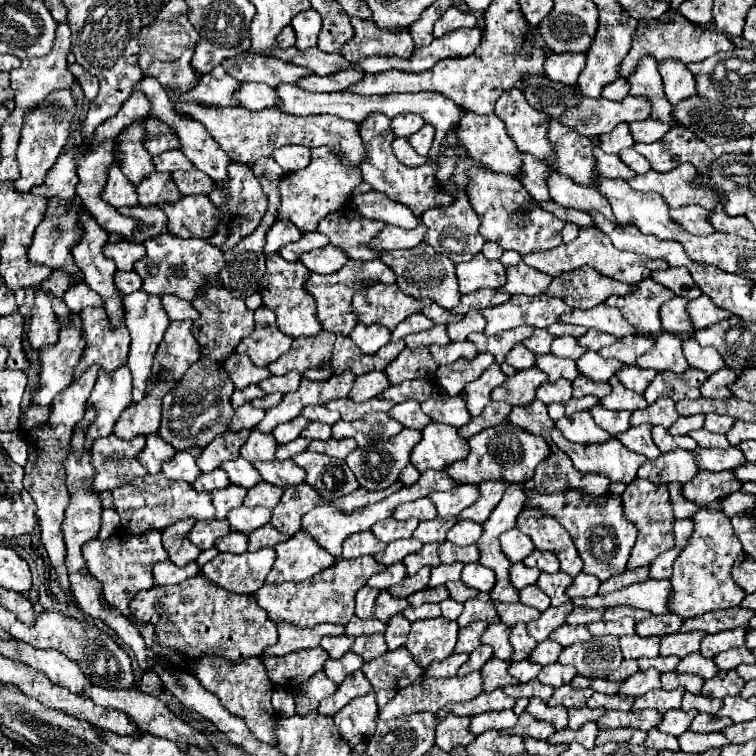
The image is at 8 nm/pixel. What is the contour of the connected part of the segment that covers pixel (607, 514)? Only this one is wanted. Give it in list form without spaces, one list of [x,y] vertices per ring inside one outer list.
[[[576,488],[564,490],[564,496],[560,498],[558,494],[540,494],[534,490],[526,490],[526,494],[528,494],[526,504],[534,504],[534,508],[542,508],[544,512],[550,512],[568,530],[580,552],[580,558],[584,560],[586,574],[594,574],[604,582],[626,570],[626,562],[630,558],[630,550],[636,542],[638,530],[630,520],[626,520],[620,496],[606,494],[594,498],[594,496],[586,496],[582,490]]]

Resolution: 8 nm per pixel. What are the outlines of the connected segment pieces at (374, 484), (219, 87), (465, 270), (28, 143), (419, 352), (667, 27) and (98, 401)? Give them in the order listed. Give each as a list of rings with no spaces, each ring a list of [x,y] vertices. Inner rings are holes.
[[[404,428],[394,440],[374,444],[368,448],[356,448],[346,456],[346,464],[354,472],[362,488],[384,490],[398,480],[402,468],[408,466],[412,448],[422,440],[418,430]]]
[[[218,66],[198,80],[186,100],[196,100],[206,106],[236,106],[232,94],[238,84],[238,80],[234,80],[228,72],[224,72],[222,66]]]
[[[482,252],[470,262],[456,266],[460,294],[470,294],[480,288],[502,288],[506,282],[506,268],[500,260],[488,260]]]
[[[62,90],[62,92],[52,92],[38,108],[34,108],[34,112],[26,116],[26,126],[22,128],[22,138],[16,152],[20,178],[14,180],[14,188],[18,192],[30,192],[34,186],[40,186],[44,182],[48,170],[54,166],[56,158],[66,146],[74,114],[76,114],[74,96],[70,90]]]
[[[404,348],[390,366],[386,366],[386,376],[390,384],[400,384],[406,380],[434,380],[438,364],[434,362],[430,350],[422,348]]]
[[[668,10],[658,20],[640,20],[640,24],[638,24],[634,36],[632,36],[632,48],[630,48],[630,52],[626,54],[626,58],[622,62],[620,74],[622,74],[622,78],[628,78],[630,72],[636,68],[640,56],[644,56],[644,54],[654,56],[658,62],[662,62],[666,58],[678,58],[684,64],[690,64],[690,62],[706,60],[708,56],[714,56],[716,52],[728,52],[732,48],[736,48],[736,44],[726,34],[710,30],[706,26],[692,24],[682,14]]]
[[[126,364],[118,368],[114,376],[102,376],[100,372],[92,394],[86,400],[86,408],[94,408],[96,418],[86,426],[84,450],[90,450],[96,438],[112,434],[114,422],[132,404],[130,392],[132,392],[132,380],[130,380],[130,370],[126,368]]]

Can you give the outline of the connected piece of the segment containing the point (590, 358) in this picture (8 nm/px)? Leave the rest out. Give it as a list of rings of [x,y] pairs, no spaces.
[[[588,350],[576,364],[578,364],[578,370],[582,376],[586,376],[590,380],[598,380],[598,382],[610,380],[618,370],[624,368],[622,362],[606,360],[602,356],[598,356],[598,352],[592,352],[592,350]]]

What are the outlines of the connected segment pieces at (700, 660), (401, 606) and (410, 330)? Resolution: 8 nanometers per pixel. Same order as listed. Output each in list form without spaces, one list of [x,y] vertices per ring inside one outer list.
[[[696,652],[696,654],[690,654],[690,656],[682,658],[676,670],[678,670],[678,672],[682,672],[682,674],[698,674],[698,676],[702,676],[704,680],[714,678],[714,676],[720,672],[720,670],[716,668],[714,660],[700,656],[700,652]]]
[[[382,590],[380,596],[376,598],[376,604],[374,604],[374,616],[382,622],[386,622],[392,614],[400,614],[402,610],[406,610],[410,604],[406,598],[400,598],[400,596],[392,596],[388,590]]]
[[[412,314],[408,316],[406,320],[402,320],[394,330],[392,330],[392,340],[400,340],[408,334],[416,334],[416,332],[422,332],[422,330],[428,330],[430,326],[434,326],[424,314]]]

